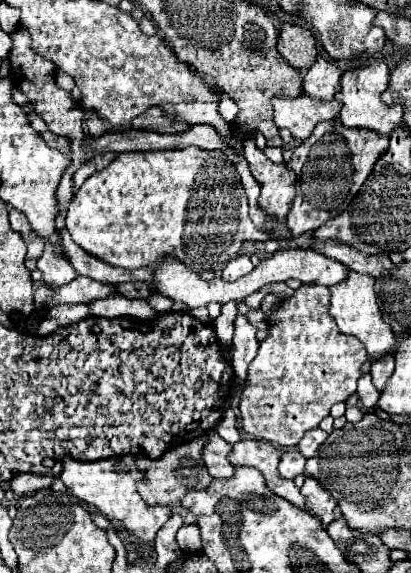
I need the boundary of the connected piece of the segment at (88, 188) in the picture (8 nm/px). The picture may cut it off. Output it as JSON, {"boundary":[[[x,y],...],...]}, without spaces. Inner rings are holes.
{"boundary":[[[197,146],[117,154],[105,170],[87,178],[83,188],[75,192],[67,208],[67,230],[77,246],[111,266],[135,270],[175,256],[197,274],[205,270],[223,270],[225,264],[237,256],[245,240],[269,240],[249,218],[247,194],[235,164],[223,152],[201,150]]]}

